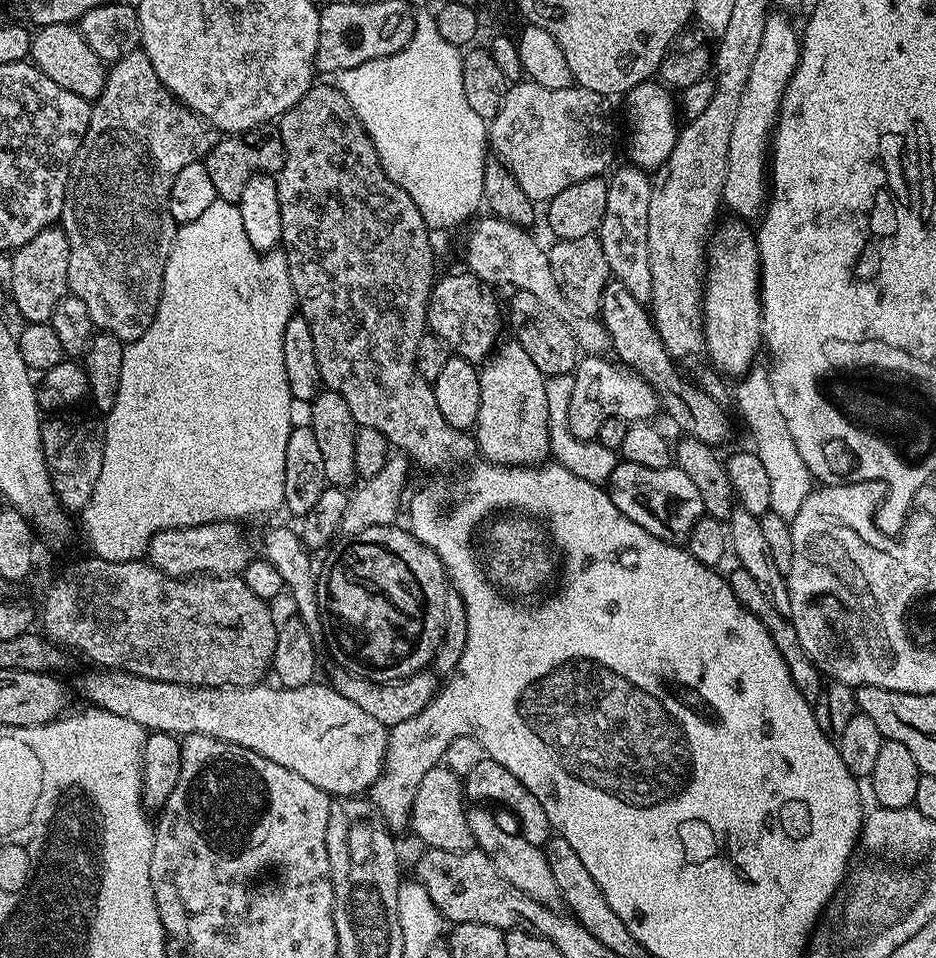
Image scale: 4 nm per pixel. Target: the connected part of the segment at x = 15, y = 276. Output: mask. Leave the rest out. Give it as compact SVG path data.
M53 226L34 234L30 242L26 242L21 248L15 249L12 256L12 292L10 300L20 311L21 321L30 324L47 324L54 314L54 306L58 306L60 299L69 295L68 275L70 274L70 242L66 238L63 227Z

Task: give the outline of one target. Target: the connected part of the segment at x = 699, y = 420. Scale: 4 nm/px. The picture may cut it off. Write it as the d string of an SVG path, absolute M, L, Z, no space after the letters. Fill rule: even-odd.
M609 279L606 290L602 290L600 315L598 319L606 326L610 334L611 351L616 352L615 359L625 369L637 372L641 378L656 391L656 399L662 412L665 412L681 429L683 435L698 438L713 446L721 446L732 436L732 420L728 412L708 392L694 388L680 377L677 363L669 356L662 338L656 333L649 311L645 305L618 279Z

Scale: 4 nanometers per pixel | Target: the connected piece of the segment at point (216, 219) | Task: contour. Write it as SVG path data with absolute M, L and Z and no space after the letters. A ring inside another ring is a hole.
M217 198L214 202L210 202L209 208L198 218L194 218L194 222L186 222L179 225L176 229L176 237L172 243L172 249L168 255L166 262L166 270L164 271L164 281L160 283L160 301L158 302L158 310L154 322L150 322L150 326L146 330L146 334L142 334L142 338L131 341L125 347L122 354L122 378L118 382L118 398L114 398L114 406L103 421L102 431L104 434L104 453L102 454L102 474L98 474L98 486L94 486L94 494L90 498L90 502L79 513L78 519L84 527L84 536L88 539L88 544L92 547L91 555L97 560L134 560L141 557L147 549L148 542L154 534L164 532L168 528L197 528L200 524L210 524L214 520L231 520L233 522L244 522L247 516L260 516L263 512L272 512L277 507L283 505L283 482L285 481L285 453L286 442L289 441L290 432L294 427L292 420L292 407L294 401L290 394L290 386L286 382L286 362L282 362L282 334L286 330L286 322L290 320L292 315L297 311L296 295L292 289L290 282L290 270L288 263L283 254L261 254L257 252L254 246L250 246L250 238L246 238L246 230L242 226L242 214L239 207L233 201L222 200Z

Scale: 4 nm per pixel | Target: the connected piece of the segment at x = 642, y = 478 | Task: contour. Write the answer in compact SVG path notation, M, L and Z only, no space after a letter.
M624 460L617 463L614 474L610 474L606 491L612 497L614 506L618 506L630 522L638 522L642 530L654 534L654 538L662 538L667 544L683 545L690 530L705 515L698 486L694 486L684 471L675 466L651 468Z

